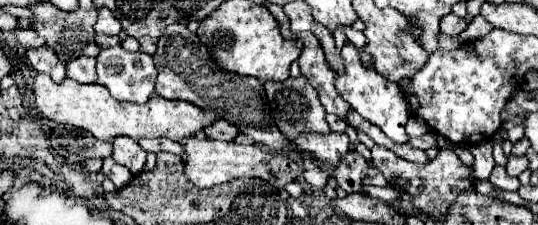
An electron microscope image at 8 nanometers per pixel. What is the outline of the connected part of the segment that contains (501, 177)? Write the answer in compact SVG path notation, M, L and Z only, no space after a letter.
M495 165L493 168L489 181L496 187L506 191L516 192L520 187L520 181L517 179L517 184L512 184L512 178L508 176L505 167L499 165Z

